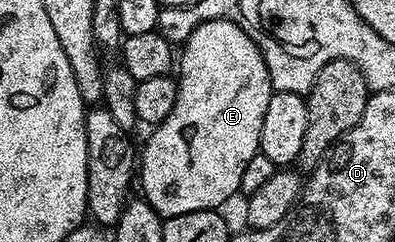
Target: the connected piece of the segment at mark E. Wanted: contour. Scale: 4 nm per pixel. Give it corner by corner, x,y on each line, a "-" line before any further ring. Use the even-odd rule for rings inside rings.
213,19
212,21
202,22
197,26
181,46
176,69
178,76
176,81
178,84
176,104
173,105
172,111
168,113
168,117
151,130
153,132
147,139
143,151
141,148
138,159
138,186
140,185
142,189
142,191
140,191
141,196
147,203
152,205
158,215
161,215
164,219
179,216
183,213
217,210
221,208
220,205
226,202
234,193
236,195
239,192
243,181
244,167
254,155
259,154
260,130
263,124
265,110
268,109
268,101
271,100
274,92
267,63
264,61
263,54
260,53
259,47
230,19

